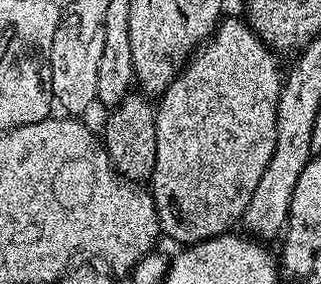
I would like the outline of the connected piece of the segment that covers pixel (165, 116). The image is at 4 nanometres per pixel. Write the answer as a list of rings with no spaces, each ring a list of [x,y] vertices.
[[[225,16],[211,37],[197,48],[196,52],[188,58],[183,69],[176,74],[176,78],[166,87],[166,91],[159,94],[156,110],[156,158],[154,159],[154,171],[150,178],[150,192],[160,220],[160,232],[165,238],[172,241],[181,241],[181,246],[197,245],[200,241],[209,241],[212,237],[220,237],[229,232],[232,225],[241,220],[254,196],[254,187],[258,187],[258,179],[262,179],[262,171],[270,167],[270,155],[274,155],[274,143],[278,139],[278,111],[276,104],[280,98],[282,88],[282,69],[280,73],[281,58],[273,50],[269,49],[262,38],[248,26],[247,20]]]

